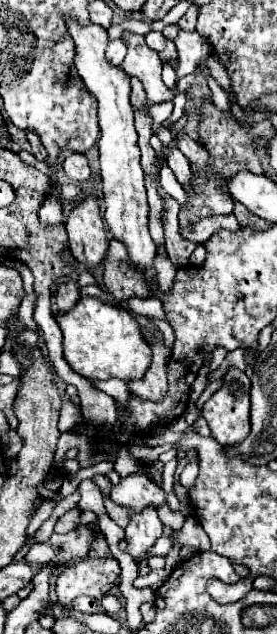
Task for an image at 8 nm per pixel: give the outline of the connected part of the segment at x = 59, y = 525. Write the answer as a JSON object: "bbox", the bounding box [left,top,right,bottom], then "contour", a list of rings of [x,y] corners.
{"bbox":[54,508,80,532],"contour":[[[74,508],[74,510],[70,510],[70,512],[66,512],[58,522],[56,522],[56,528],[54,528],[54,532],[70,532],[70,530],[74,530],[76,526],[78,526],[78,522],[80,522],[80,510],[78,508]]]}

